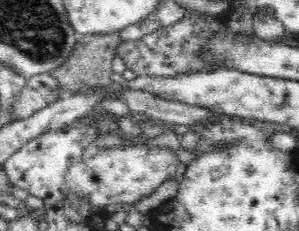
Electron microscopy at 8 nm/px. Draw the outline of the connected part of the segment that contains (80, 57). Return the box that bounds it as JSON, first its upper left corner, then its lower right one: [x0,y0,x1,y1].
[51,33,121,96]

